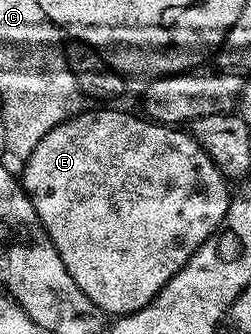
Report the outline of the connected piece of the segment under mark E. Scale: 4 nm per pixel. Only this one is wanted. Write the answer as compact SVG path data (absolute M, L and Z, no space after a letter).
M82 110L81 114L63 121L51 133L47 133L47 137L39 141L39 145L35 145L35 153L24 160L25 172L20 172L19 175L22 187L35 205L35 213L39 213L39 221L45 226L45 232L51 237L59 257L63 257L63 265L67 265L67 273L75 277L75 285L79 285L79 289L83 289L83 293L87 293L87 297L91 297L91 301L99 305L99 309L113 317L130 315L133 311L143 309L157 296L163 285L167 285L167 281L171 281L171 277L175 277L175 273L183 269L183 265L199 247L217 232L225 220L231 198L231 187L225 176L188 130L155 123L148 117L138 115L128 115L125 111Z

